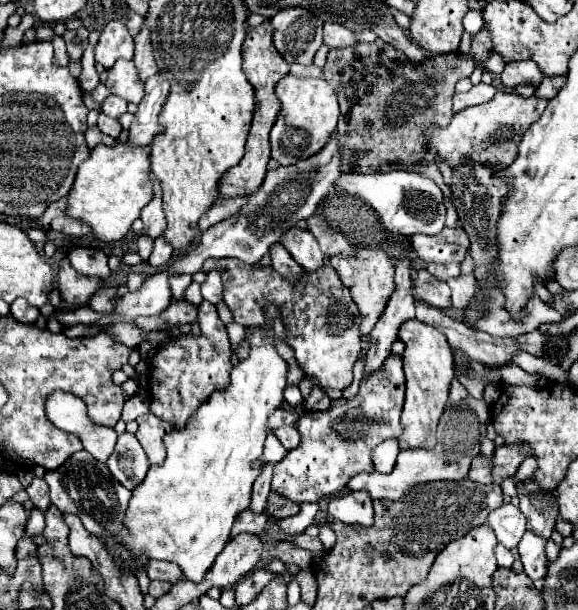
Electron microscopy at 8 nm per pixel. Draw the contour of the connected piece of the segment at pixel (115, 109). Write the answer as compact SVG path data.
M109 95L109 97L103 101L101 109L103 109L105 115L109 115L109 117L113 117L113 119L119 119L119 117L127 111L127 101L121 99L121 97L117 97L117 95Z

